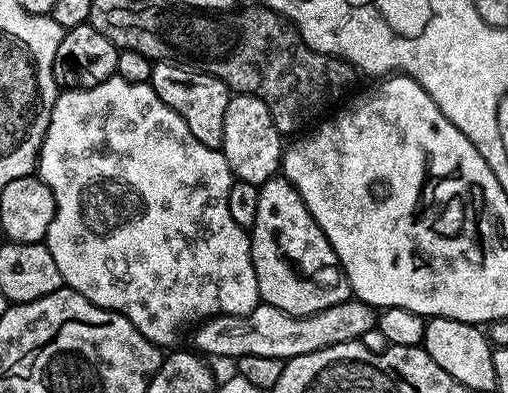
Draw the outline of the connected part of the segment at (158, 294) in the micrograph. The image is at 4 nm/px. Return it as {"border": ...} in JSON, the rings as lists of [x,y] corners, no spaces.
{"border":[[[112,75],[91,88],[74,86],[71,89],[71,92],[59,91],[52,106],[48,130],[44,134],[42,149],[38,151],[36,165],[36,174],[56,198],[56,214],[48,226],[44,243],[60,270],[63,285],[84,294],[88,302],[128,318],[128,322],[132,322],[132,326],[136,326],[144,338],[159,346],[172,343],[174,335],[189,320],[201,322],[209,320],[211,316],[243,316],[253,310],[260,302],[260,297],[256,286],[256,270],[252,266],[250,234],[247,229],[236,226],[228,210],[232,173],[224,154],[219,149],[204,146],[204,142],[196,142],[192,130],[188,130],[188,122],[184,122],[184,118],[180,118],[172,106],[160,102],[156,90],[148,82],[126,82],[124,78]]]}

